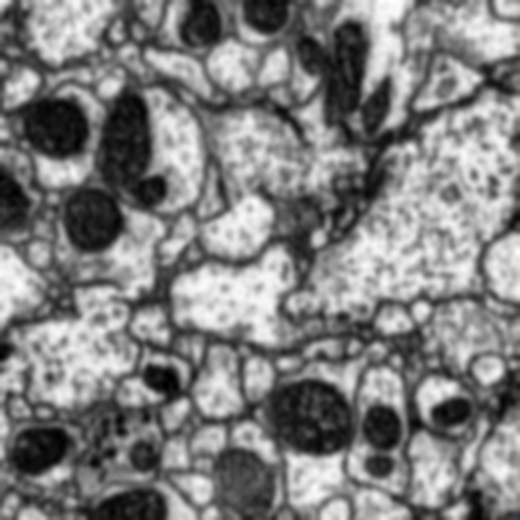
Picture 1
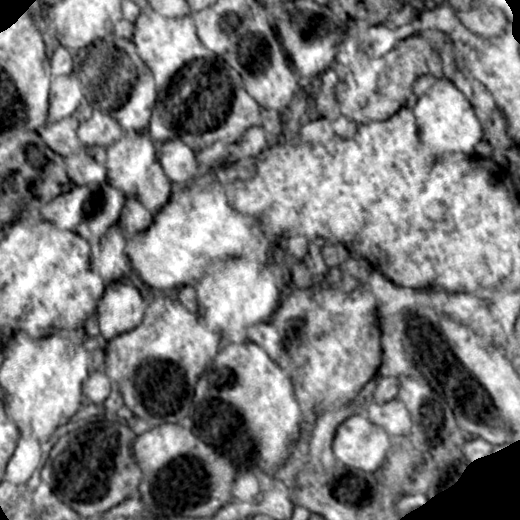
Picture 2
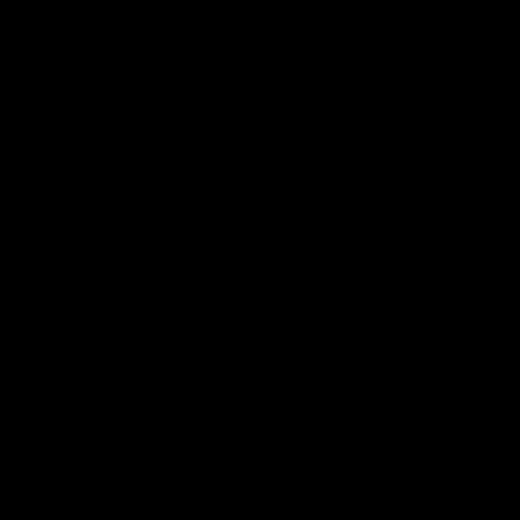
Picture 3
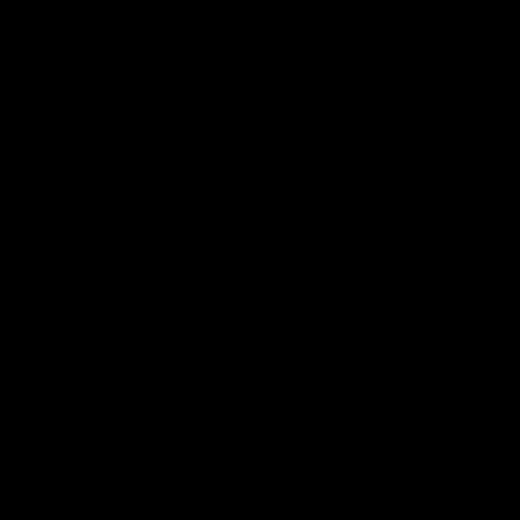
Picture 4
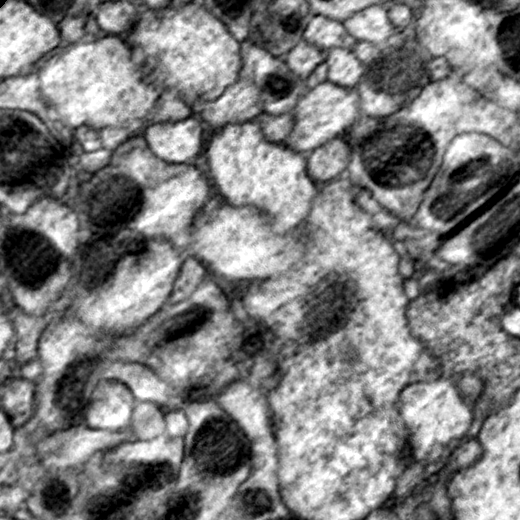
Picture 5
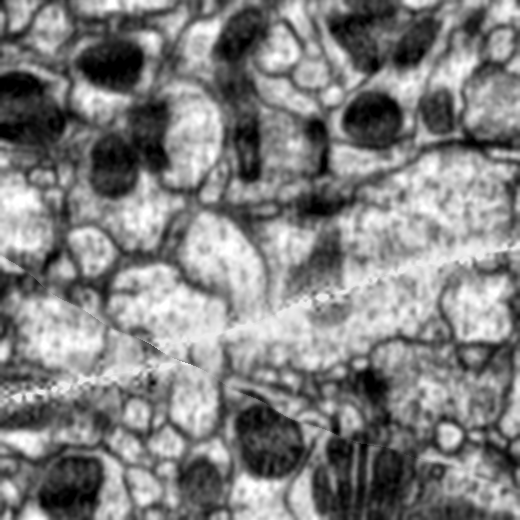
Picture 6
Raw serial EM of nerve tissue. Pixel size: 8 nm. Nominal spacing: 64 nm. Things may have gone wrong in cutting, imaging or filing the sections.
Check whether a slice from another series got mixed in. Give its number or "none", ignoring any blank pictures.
none

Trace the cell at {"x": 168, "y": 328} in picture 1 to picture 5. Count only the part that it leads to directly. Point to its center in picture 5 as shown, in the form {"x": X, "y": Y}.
{"x": 242, "y": 102}

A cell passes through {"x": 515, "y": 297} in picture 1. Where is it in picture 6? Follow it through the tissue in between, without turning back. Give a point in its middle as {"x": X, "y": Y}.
{"x": 479, "y": 307}

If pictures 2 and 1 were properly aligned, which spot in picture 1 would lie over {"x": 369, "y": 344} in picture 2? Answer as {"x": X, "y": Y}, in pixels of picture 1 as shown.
{"x": 292, "y": 144}

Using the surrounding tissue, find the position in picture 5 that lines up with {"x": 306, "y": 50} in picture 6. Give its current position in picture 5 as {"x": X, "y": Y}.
{"x": 125, "y": 428}

